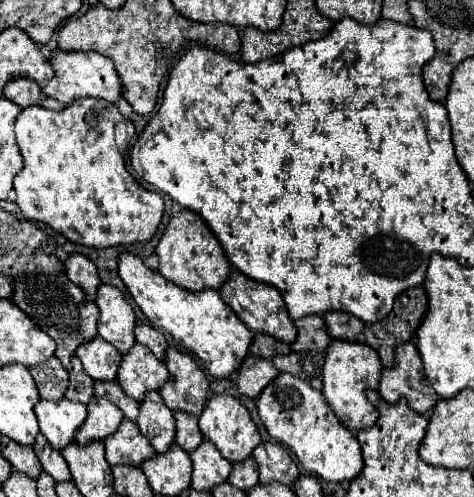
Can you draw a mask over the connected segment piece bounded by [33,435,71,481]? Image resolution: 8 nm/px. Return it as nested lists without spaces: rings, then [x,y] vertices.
[[[37,435],[35,443],[33,443],[33,449],[43,465],[43,469],[55,479],[55,481],[71,481],[69,479],[69,467],[61,455],[61,451],[53,449],[49,445],[49,441],[45,441],[43,435]]]

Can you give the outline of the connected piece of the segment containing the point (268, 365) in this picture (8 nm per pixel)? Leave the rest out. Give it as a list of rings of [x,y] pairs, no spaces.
[[[249,355],[243,361],[241,369],[237,371],[237,387],[243,395],[257,399],[259,393],[265,389],[265,385],[269,385],[273,381],[273,377],[277,377],[277,375],[279,375],[279,371],[275,369],[275,365],[271,361]]]

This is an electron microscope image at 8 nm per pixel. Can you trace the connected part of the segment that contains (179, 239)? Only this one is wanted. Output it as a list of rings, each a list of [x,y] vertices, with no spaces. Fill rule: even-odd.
[[[181,211],[179,215],[171,217],[163,237],[159,239],[157,255],[159,255],[159,273],[165,279],[189,291],[219,289],[227,281],[227,275],[231,271],[221,243],[205,225],[205,221],[193,211]]]

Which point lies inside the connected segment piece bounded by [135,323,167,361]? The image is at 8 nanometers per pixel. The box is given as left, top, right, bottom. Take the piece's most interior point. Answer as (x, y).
(153, 338)

